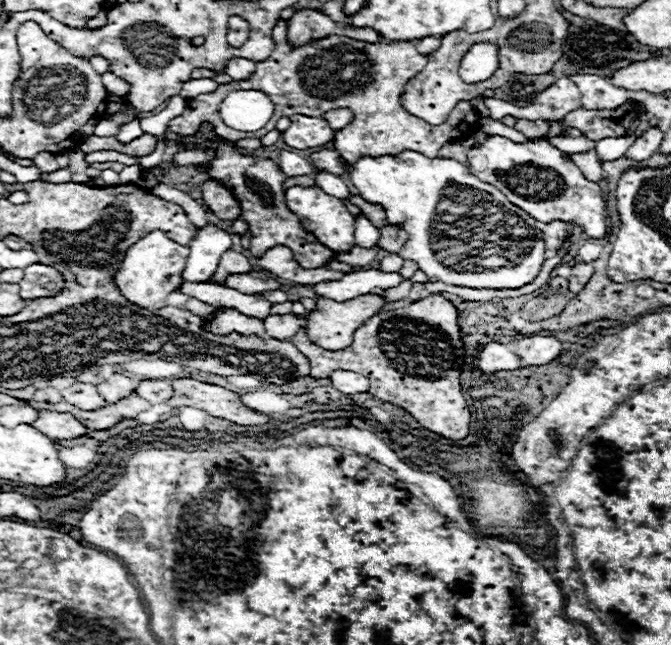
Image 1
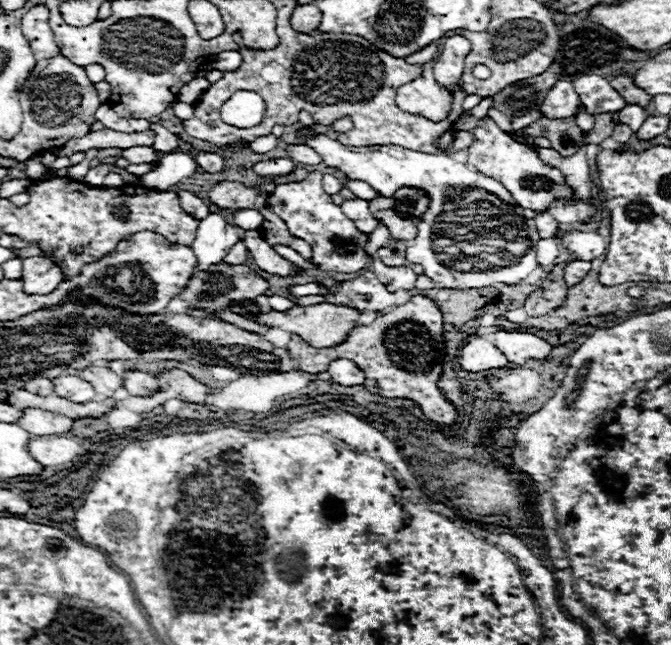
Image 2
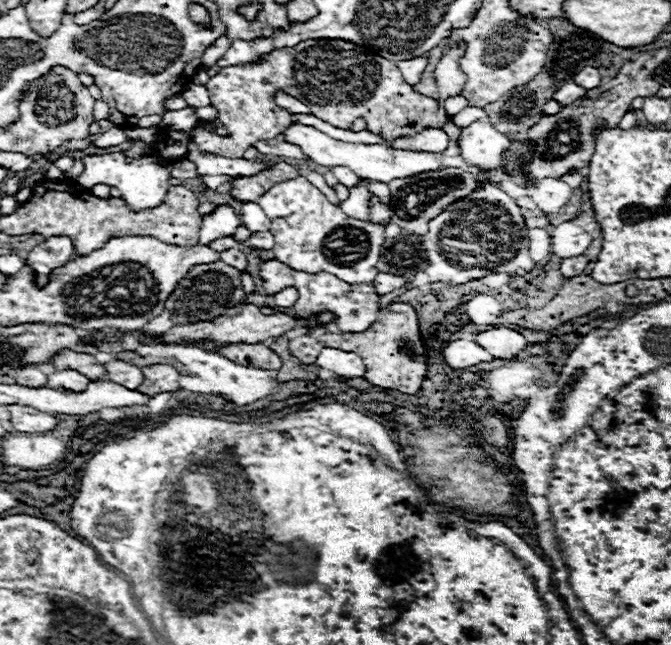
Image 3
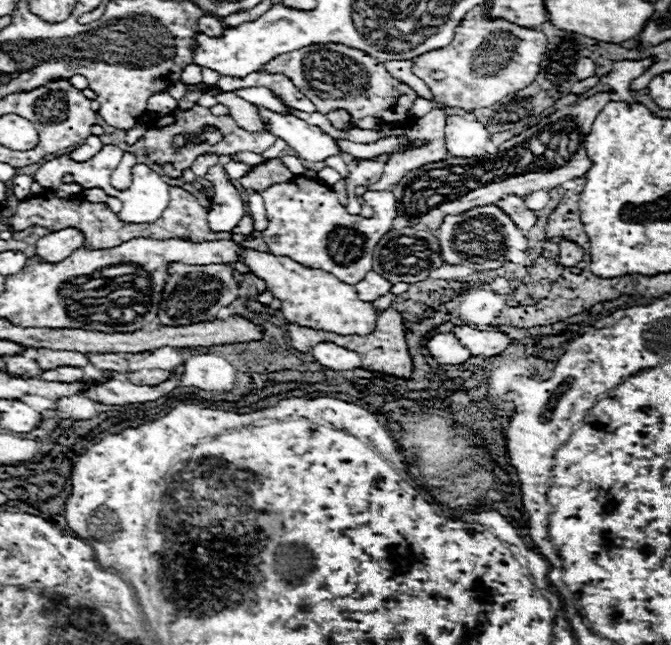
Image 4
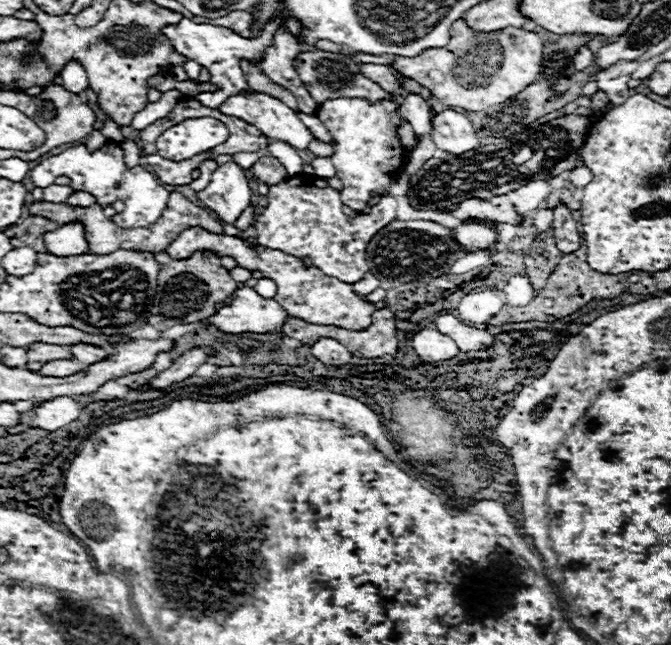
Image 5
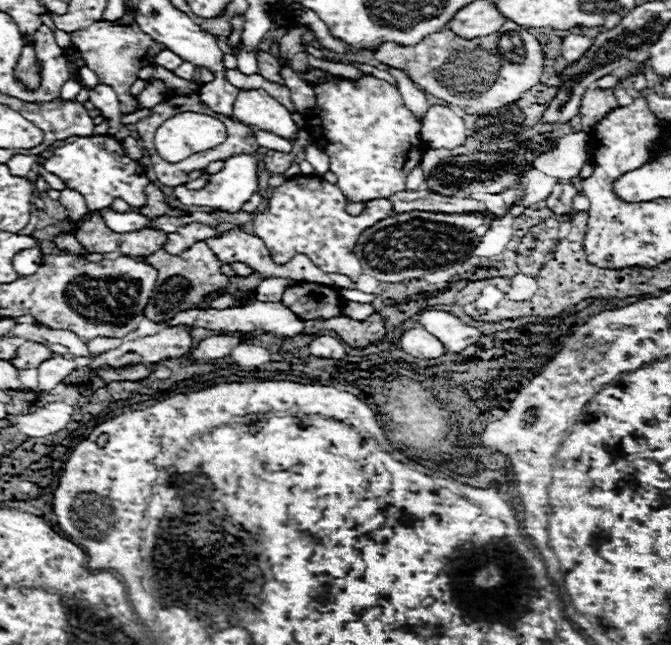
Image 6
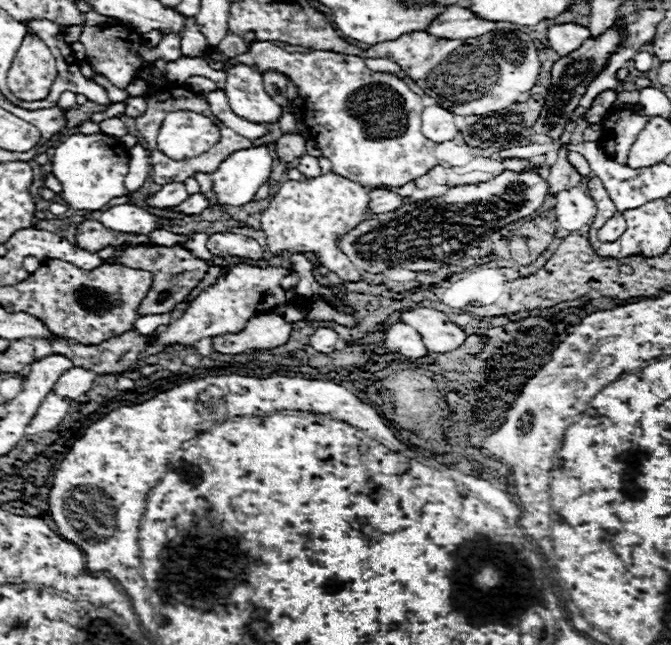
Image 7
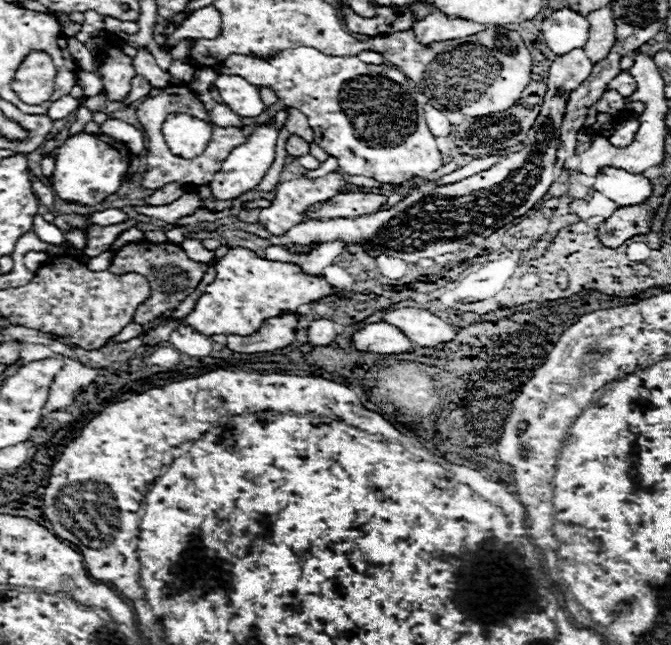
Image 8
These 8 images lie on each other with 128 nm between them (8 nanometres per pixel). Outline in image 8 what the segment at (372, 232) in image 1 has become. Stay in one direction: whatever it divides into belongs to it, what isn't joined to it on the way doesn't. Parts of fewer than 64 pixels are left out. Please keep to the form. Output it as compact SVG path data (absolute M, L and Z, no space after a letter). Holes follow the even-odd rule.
M300 47L284 50L278 56L270 57L266 62L254 62L252 56L232 54L220 64L218 72L228 76L232 74L244 76L244 80L256 84L258 88L270 88L278 96L278 100L282 100L286 106L304 112L308 124L314 130L314 142L318 142L326 154L336 156L338 166L346 174L368 176L378 180L380 184L400 184L412 176L428 176L430 172L442 166L436 140L430 134L424 120L424 108L416 100L414 84L396 66L386 66L386 64L376 66L358 60L358 56L326 56L314 48ZM344 112L356 112L356 128L352 126L350 118Z

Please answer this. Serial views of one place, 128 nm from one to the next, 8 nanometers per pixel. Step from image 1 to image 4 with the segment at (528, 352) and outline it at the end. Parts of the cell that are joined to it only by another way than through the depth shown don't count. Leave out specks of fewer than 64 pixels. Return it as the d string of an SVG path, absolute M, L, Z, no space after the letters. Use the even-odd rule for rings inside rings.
M452 326L452 332L460 340L460 344L464 344L472 352L472 356L496 356L512 342L502 332L474 330L470 326Z

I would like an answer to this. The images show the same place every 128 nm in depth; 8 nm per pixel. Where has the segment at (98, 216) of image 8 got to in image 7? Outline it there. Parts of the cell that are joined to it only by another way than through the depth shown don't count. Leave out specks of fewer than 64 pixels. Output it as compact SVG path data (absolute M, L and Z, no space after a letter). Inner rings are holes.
M120 204L112 206L106 212L102 212L102 224L106 228L112 228L116 232L138 232L138 234L150 234L156 230L156 222L160 216L154 216L142 208L130 206L130 204Z

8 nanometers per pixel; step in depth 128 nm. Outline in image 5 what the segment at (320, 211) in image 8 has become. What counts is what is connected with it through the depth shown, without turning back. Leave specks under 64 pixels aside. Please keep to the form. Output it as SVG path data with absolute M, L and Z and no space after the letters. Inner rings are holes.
M494 196L490 200L478 200L478 198L470 198L462 204L458 204L454 210L448 212L456 212L458 208L462 208L462 214L442 214L442 222L446 226L456 226L460 224L460 220L486 220L486 222L510 222L510 224L520 224L520 216L514 212L512 202L506 196Z

